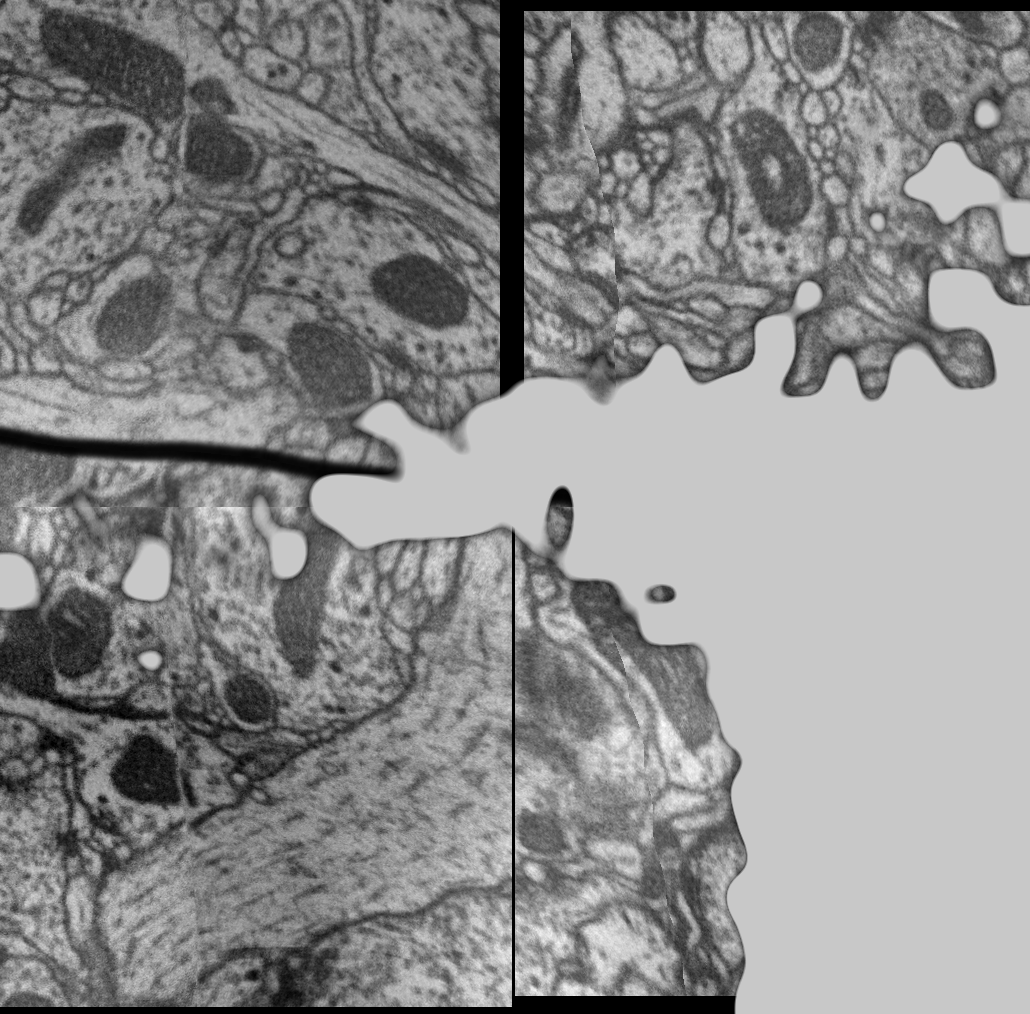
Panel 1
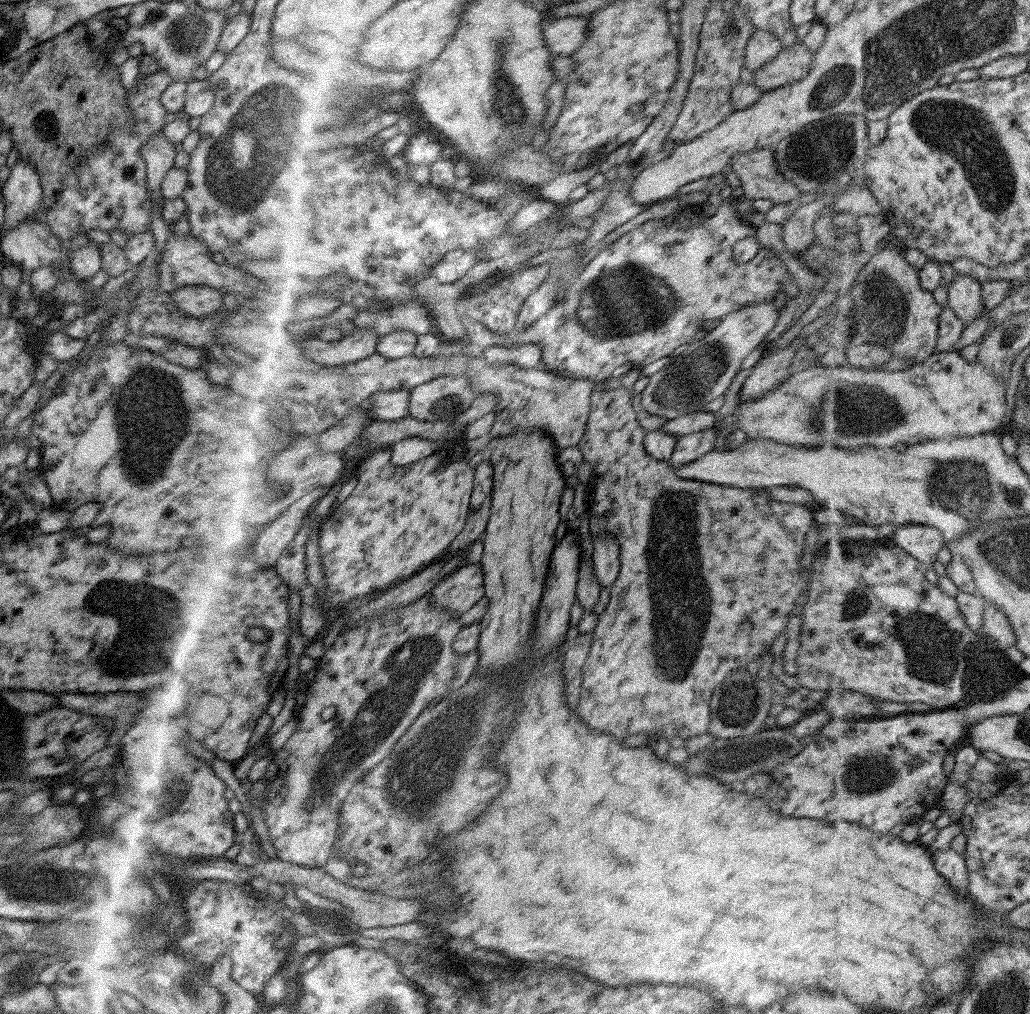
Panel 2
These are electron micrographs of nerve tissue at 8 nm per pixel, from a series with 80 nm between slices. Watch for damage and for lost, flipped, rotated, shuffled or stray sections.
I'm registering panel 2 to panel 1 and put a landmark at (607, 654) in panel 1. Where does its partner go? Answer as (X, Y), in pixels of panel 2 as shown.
(406, 720)

